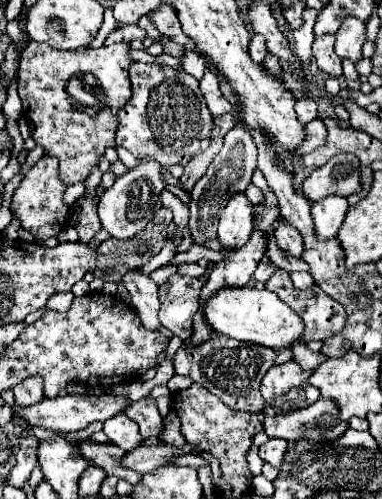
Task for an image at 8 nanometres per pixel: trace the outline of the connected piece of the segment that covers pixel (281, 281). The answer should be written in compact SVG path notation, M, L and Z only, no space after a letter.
M278 268L278 270L268 278L266 290L278 294L278 298L284 300L290 308L294 308L294 312L302 318L302 322L304 322L302 342L306 342L306 344L312 342L312 340L326 340L328 336L332 336L332 334L336 334L336 332L340 332L340 330L344 328L344 322L346 322L346 312L344 312L344 308L342 308L336 300L332 300L330 296L326 296L318 286L312 286L312 288L308 288L308 290L296 290L296 288L292 286L290 274Z

